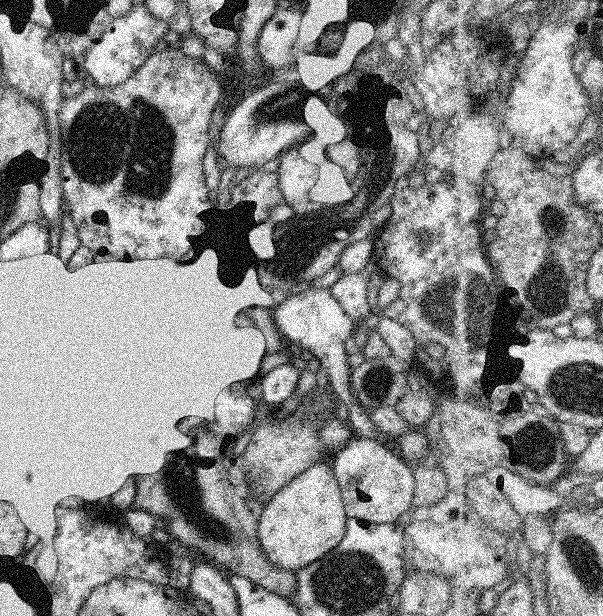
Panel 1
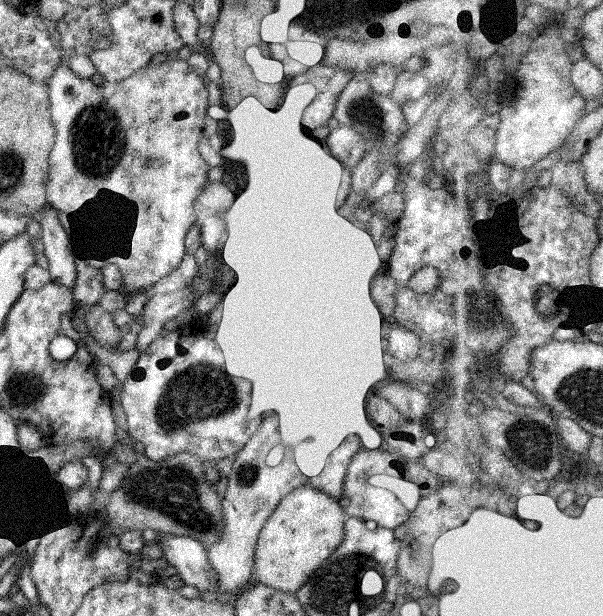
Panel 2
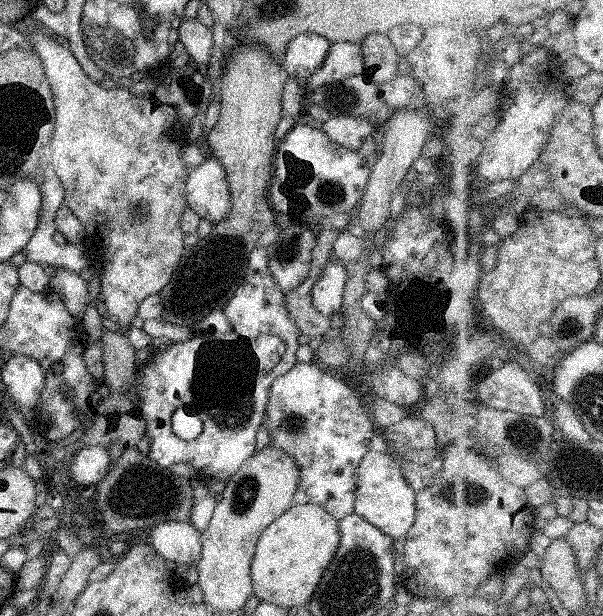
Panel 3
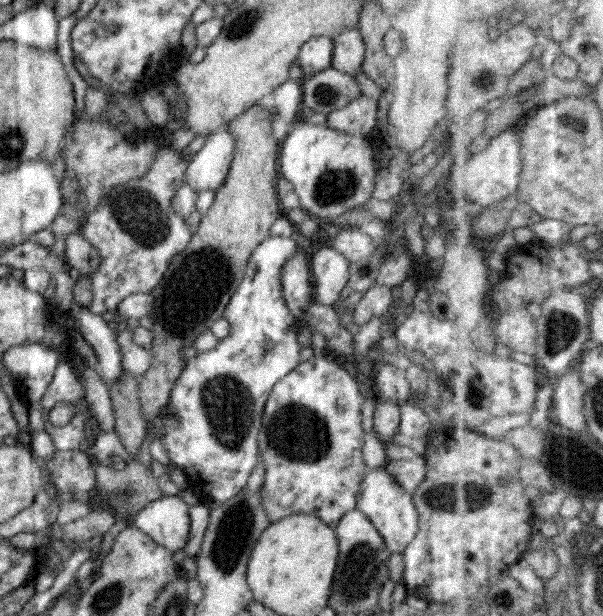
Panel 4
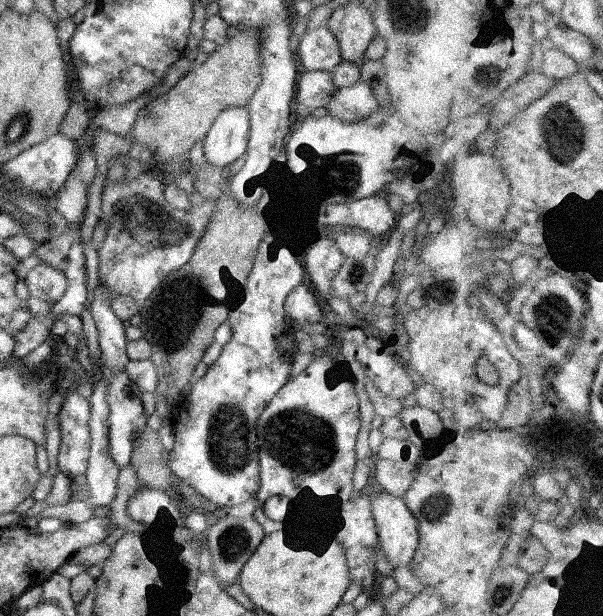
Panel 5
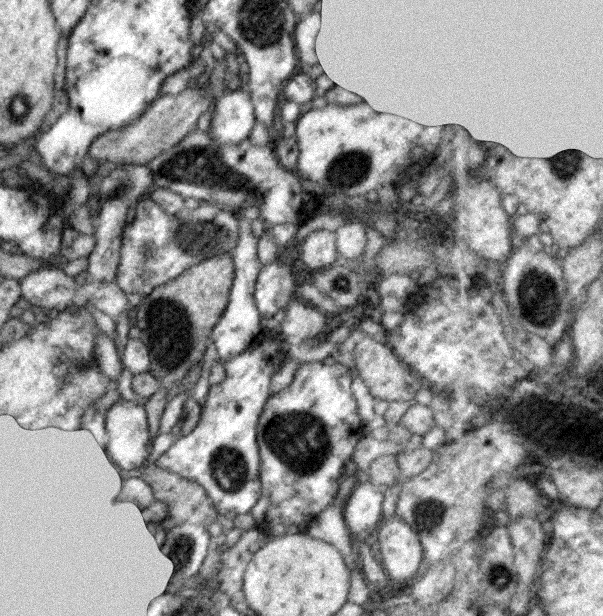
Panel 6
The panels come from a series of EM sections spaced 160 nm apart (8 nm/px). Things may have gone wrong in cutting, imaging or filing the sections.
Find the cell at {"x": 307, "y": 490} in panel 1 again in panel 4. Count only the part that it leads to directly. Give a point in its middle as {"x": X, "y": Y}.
{"x": 291, "y": 569}

